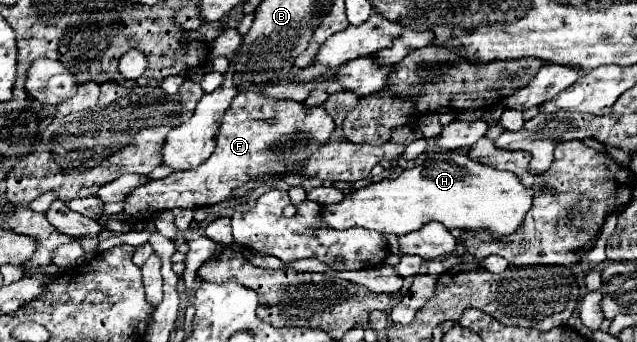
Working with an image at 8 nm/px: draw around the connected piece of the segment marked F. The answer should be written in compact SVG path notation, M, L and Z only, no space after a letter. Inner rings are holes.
M240 92L222 118L218 144L212 156L194 170L172 172L162 180L146 182L126 200L122 212L144 222L152 212L174 208L202 208L232 198L232 190L252 176L292 172L308 152L316 152L332 134L334 122L324 108L304 108L302 102L272 100L262 92ZM274 118L274 122L270 122Z

